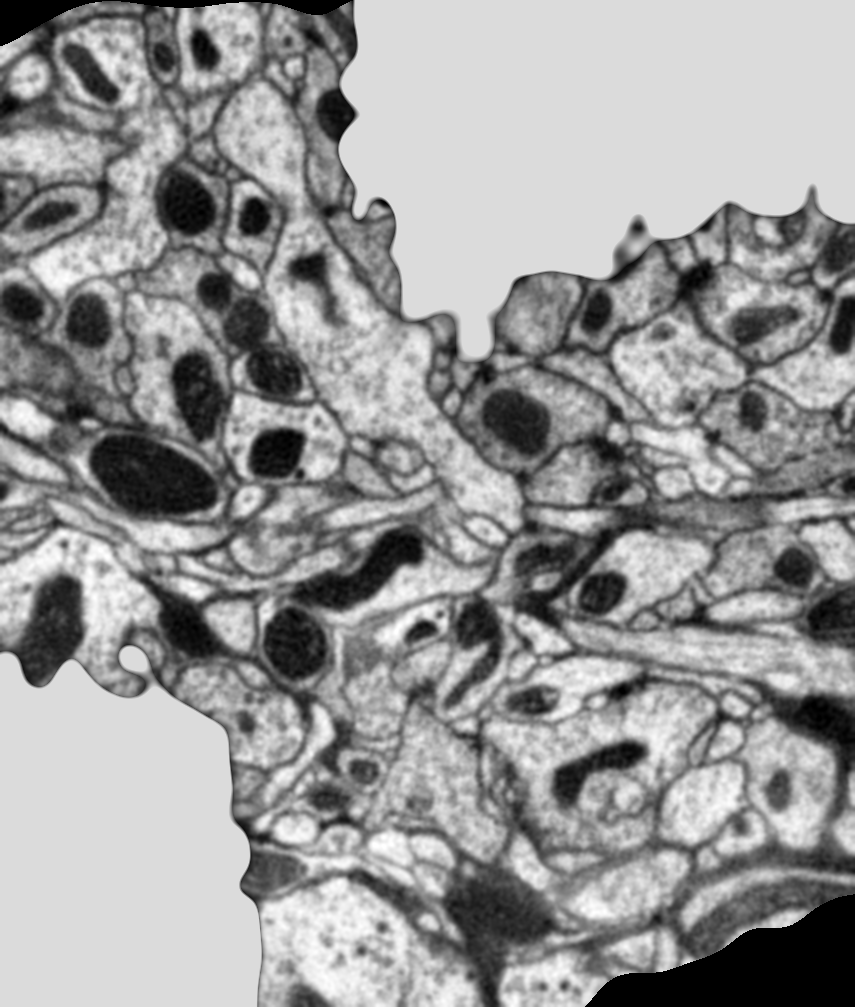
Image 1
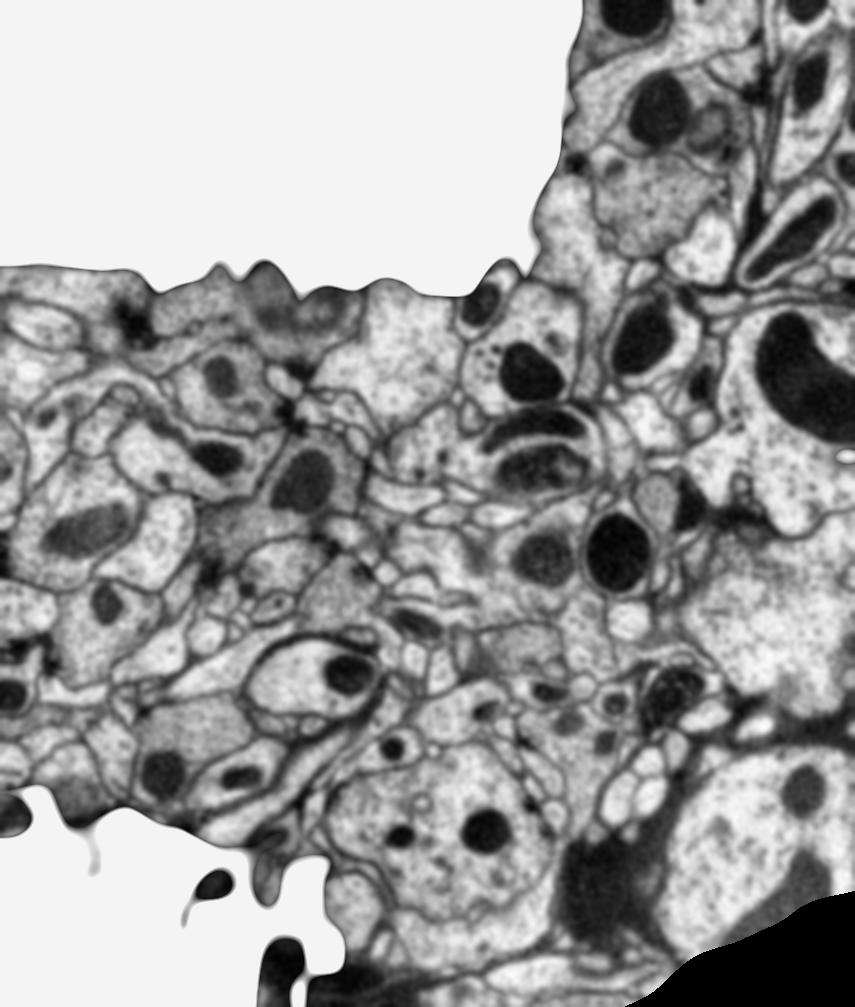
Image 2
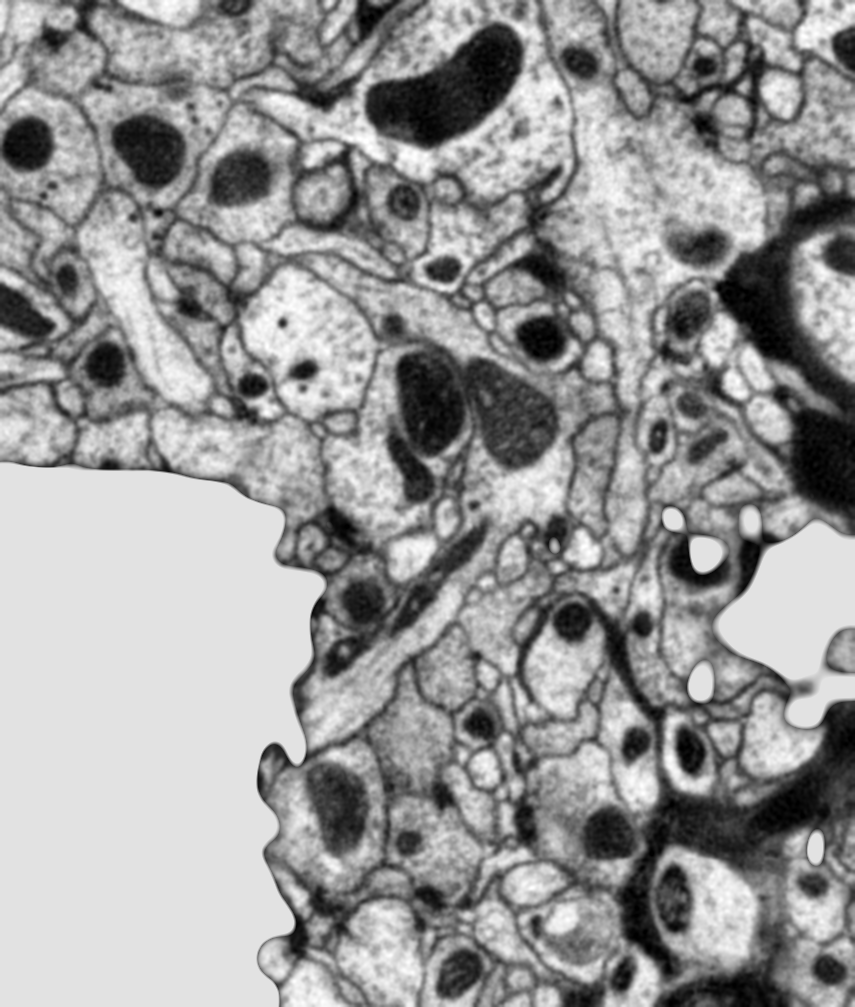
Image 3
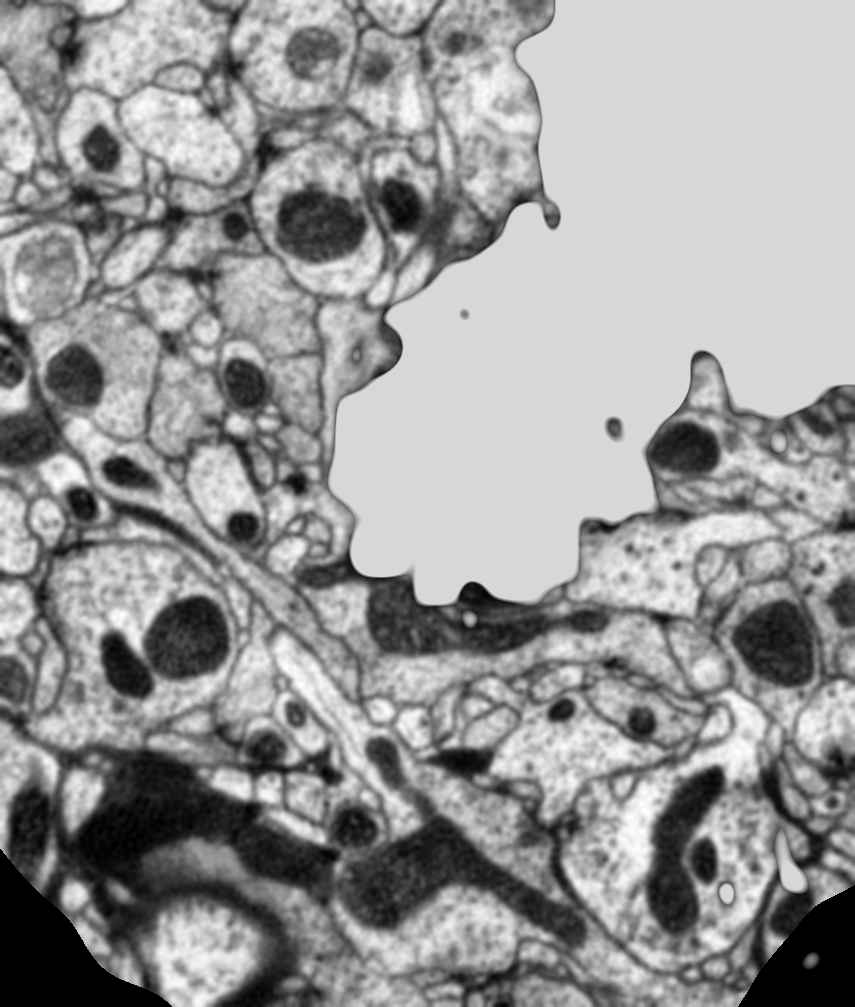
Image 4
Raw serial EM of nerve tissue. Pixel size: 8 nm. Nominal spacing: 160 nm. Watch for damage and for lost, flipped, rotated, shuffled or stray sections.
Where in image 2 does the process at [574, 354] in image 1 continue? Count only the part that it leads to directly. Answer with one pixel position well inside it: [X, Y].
[182, 587]

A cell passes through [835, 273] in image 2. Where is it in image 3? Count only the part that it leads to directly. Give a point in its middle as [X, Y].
[349, 4]

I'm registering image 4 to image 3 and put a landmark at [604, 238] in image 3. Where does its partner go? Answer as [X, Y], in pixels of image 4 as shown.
[463, 820]

